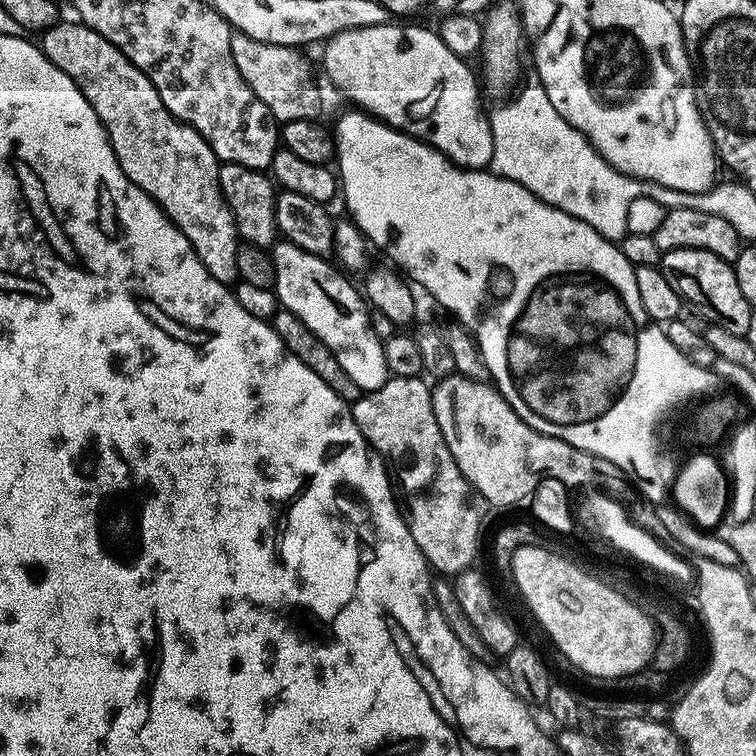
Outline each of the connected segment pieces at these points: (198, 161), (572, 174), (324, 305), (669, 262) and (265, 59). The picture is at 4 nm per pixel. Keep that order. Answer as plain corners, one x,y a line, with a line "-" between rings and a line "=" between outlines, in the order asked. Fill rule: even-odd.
57,22
50,28
44,29
42,33
42,47
46,58
58,66
58,70
65,72
70,79
82,90
86,102
94,106
98,118
108,135
110,146
118,158
118,166
134,182
134,186
141,188
144,193
160,205
160,209
166,213
186,234
190,246
198,254
202,266
218,282
229,286
235,285
238,280
238,246
242,243
236,235
236,223
234,214
230,214
230,206
220,189
220,165
221,160
216,157
214,150
189,124
170,114
158,94
158,90
146,78
146,74
138,66
134,66
126,58
122,50
118,50
102,34
98,34
94,29
88,28
83,22
76,24
63,24
=
528,74
513,100
491,109
490,119
494,138
491,171
510,182
527,184
530,194
594,226
598,234
616,242
628,235
626,214
630,202
640,196
641,180
606,163
596,147
554,110
535,74
=
288,239
272,245
272,261
276,275
275,293
279,307
290,310
334,350
334,358
354,382
358,382
361,393
378,390
390,378
386,366
384,342
371,329
369,305
359,287
347,280
349,277
335,263
323,256
315,256
300,249
=
683,248
663,253
658,267
670,282
670,286
674,286
674,290
680,293
687,303
689,300
700,307
700,312
708,324
717,324
730,334
747,336
754,309
750,302
746,302
741,288
738,287
736,269
729,261
716,254
710,254
710,250
=
233,31
230,54
234,54
234,66
238,66
238,74
242,74
250,90
254,90
254,94
266,102
270,114
277,122
316,120
324,104
320,88
312,77
312,68
302,53
299,47
267,44

